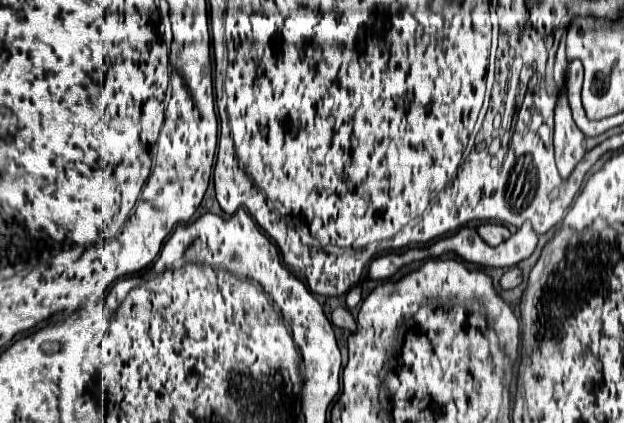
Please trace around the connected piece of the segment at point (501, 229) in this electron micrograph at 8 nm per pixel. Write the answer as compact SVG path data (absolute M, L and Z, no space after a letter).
M480 224L476 230L488 246L498 246L500 242L504 242L510 236L510 230L502 224Z

